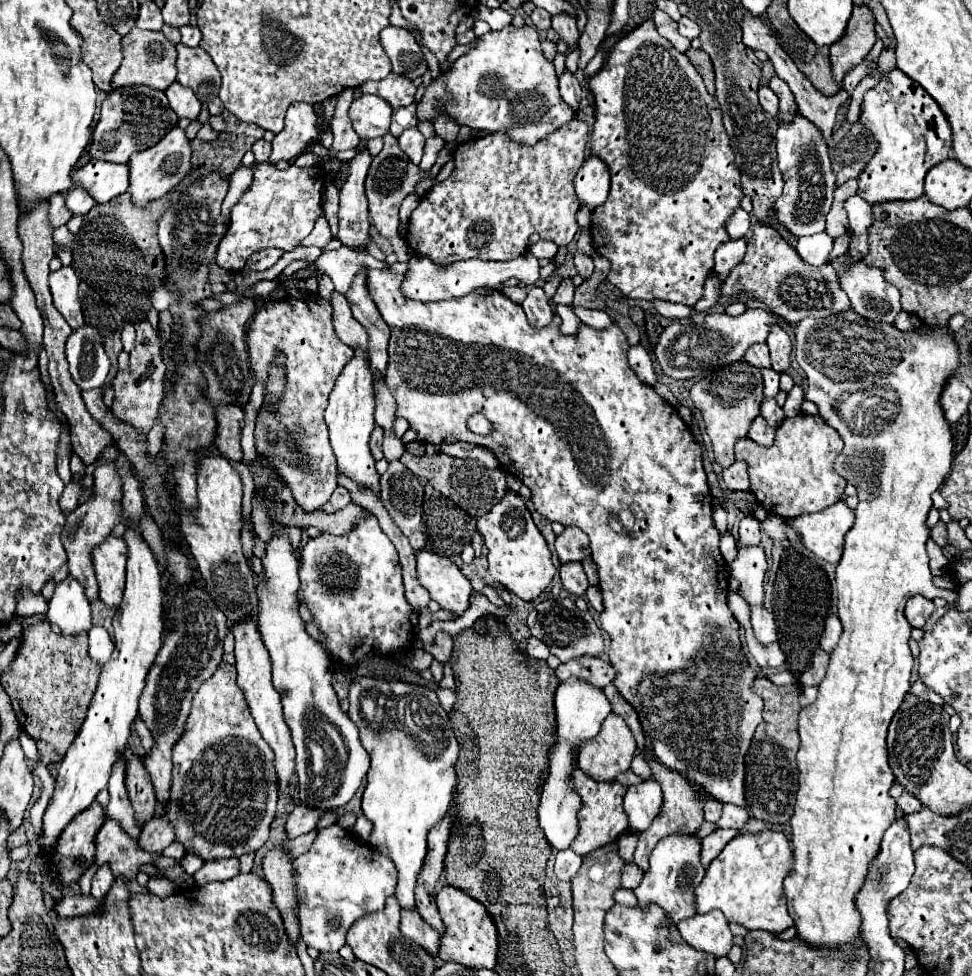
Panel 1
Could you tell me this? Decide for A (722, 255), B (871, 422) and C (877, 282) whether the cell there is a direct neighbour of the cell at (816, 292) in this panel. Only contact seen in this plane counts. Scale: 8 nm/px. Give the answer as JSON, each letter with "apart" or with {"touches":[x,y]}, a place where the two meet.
{"A":{"touches":[738,264]},"B":{"touches":[803,317]},"C":{"touches":[842,290]}}

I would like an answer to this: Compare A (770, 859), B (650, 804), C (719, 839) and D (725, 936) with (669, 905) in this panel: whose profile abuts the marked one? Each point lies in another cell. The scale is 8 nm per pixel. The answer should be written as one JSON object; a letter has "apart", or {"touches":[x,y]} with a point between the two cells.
{"A":{"touches":[694,890]},"B":"apart","C":{"touches":[699,855]},"D":{"touches":[686,918]}}

